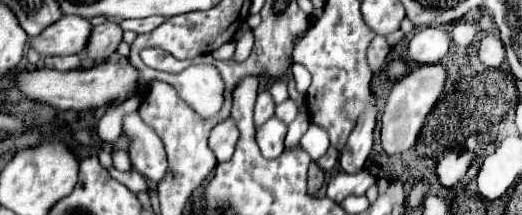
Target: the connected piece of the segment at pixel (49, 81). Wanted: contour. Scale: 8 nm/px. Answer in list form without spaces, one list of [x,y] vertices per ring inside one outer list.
[[[112,54],[104,64],[90,70],[22,70],[16,74],[16,88],[34,102],[46,102],[58,110],[94,110],[116,98],[128,98],[138,84],[138,72],[128,58]]]

